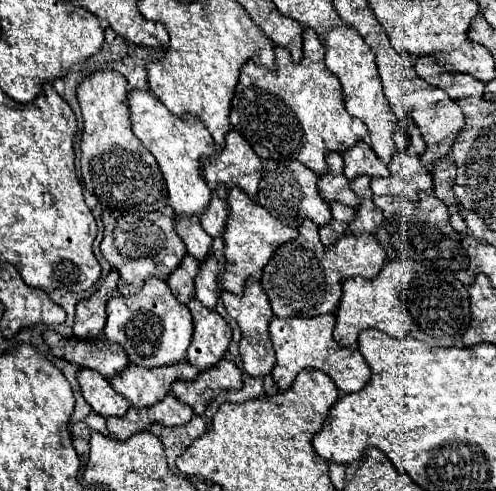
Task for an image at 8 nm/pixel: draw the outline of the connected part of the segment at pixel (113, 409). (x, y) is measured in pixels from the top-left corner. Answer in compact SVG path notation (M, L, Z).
M80 368L80 372L76 374L76 380L80 384L80 390L86 402L100 416L104 418L122 416L130 408L130 402L126 402L126 398L118 394L102 374L90 368Z

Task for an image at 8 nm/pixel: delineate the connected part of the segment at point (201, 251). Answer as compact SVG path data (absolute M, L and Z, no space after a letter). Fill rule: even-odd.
M176 216L174 218L174 230L178 232L178 236L182 238L182 242L186 244L188 254L192 254L198 260L204 260L210 254L210 246L212 246L212 238L202 230L198 216Z

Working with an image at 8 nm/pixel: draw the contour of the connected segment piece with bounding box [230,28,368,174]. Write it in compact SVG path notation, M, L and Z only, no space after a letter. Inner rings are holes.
M304 28L304 56L302 62L292 62L290 54L286 48L276 46L274 54L276 54L276 70L268 72L268 68L256 64L256 62L246 62L240 70L238 76L238 84L232 96L232 108L230 108L230 124L234 130L238 130L248 144L252 146L252 150L268 160L268 158L296 158L302 164L306 164L310 170L314 170L316 174L326 172L326 152L334 150L334 152L344 152L346 148L354 146L358 140L366 140L368 138L368 130L362 124L362 120L350 116L344 108L344 92L342 92L342 84L338 80L336 74L332 74L326 64L324 64L324 46L318 40L316 32L312 28Z

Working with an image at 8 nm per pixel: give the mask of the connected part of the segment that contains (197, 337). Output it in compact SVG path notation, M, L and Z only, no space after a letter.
M192 298L188 308L194 318L194 334L186 360L198 370L208 370L208 366L214 366L228 350L232 328L216 310L206 308L198 298Z

